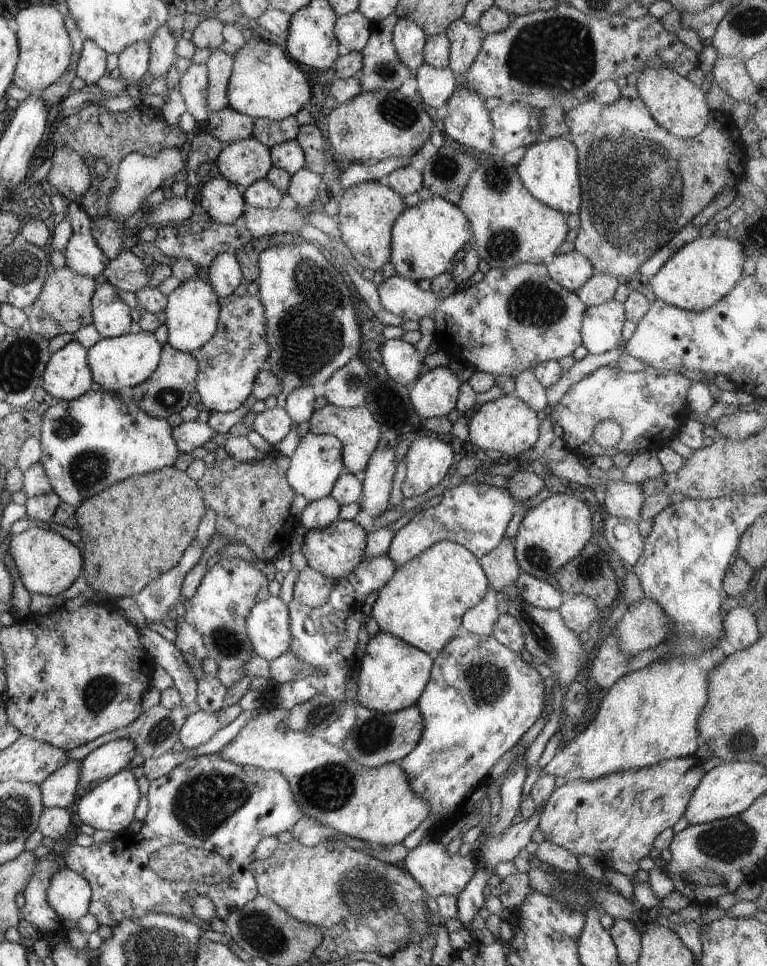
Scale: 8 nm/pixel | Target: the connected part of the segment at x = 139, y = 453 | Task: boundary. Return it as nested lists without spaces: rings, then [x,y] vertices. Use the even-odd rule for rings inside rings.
[[[103,389],[97,392],[90,390],[75,400],[59,401],[56,406],[52,406],[43,415],[43,424],[39,438],[41,439],[42,446],[42,456],[40,456],[39,462],[42,464],[46,476],[50,478],[51,490],[60,498],[61,502],[72,506],[74,509],[78,508],[86,498],[92,498],[94,494],[106,490],[108,486],[112,486],[116,482],[122,482],[122,480],[130,478],[130,476],[154,473],[165,467],[174,467],[178,456],[181,454],[178,450],[177,442],[174,440],[173,428],[168,423],[168,419],[145,413],[134,399],[131,399],[126,392],[122,391],[119,393],[110,393]]]

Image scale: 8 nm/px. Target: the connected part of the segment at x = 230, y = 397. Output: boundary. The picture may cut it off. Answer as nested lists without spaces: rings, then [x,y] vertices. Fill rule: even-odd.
[[[232,293],[227,297],[219,297],[219,321],[216,334],[204,346],[193,350],[194,358],[199,364],[196,375],[196,392],[200,394],[201,403],[208,412],[230,412],[244,404],[244,401],[253,392],[256,375],[267,367],[267,358],[270,356],[270,345],[266,338],[265,308],[257,297],[237,296]]]

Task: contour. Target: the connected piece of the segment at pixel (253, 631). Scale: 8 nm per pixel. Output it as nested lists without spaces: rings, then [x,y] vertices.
[[[280,597],[262,600],[246,614],[246,634],[253,654],[273,661],[290,648],[290,616]]]

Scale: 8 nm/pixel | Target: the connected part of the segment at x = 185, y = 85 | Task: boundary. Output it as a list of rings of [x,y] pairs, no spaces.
[[[191,63],[179,80],[179,89],[184,97],[187,111],[197,121],[206,120],[209,115],[206,100],[208,83],[208,67],[196,63]]]

